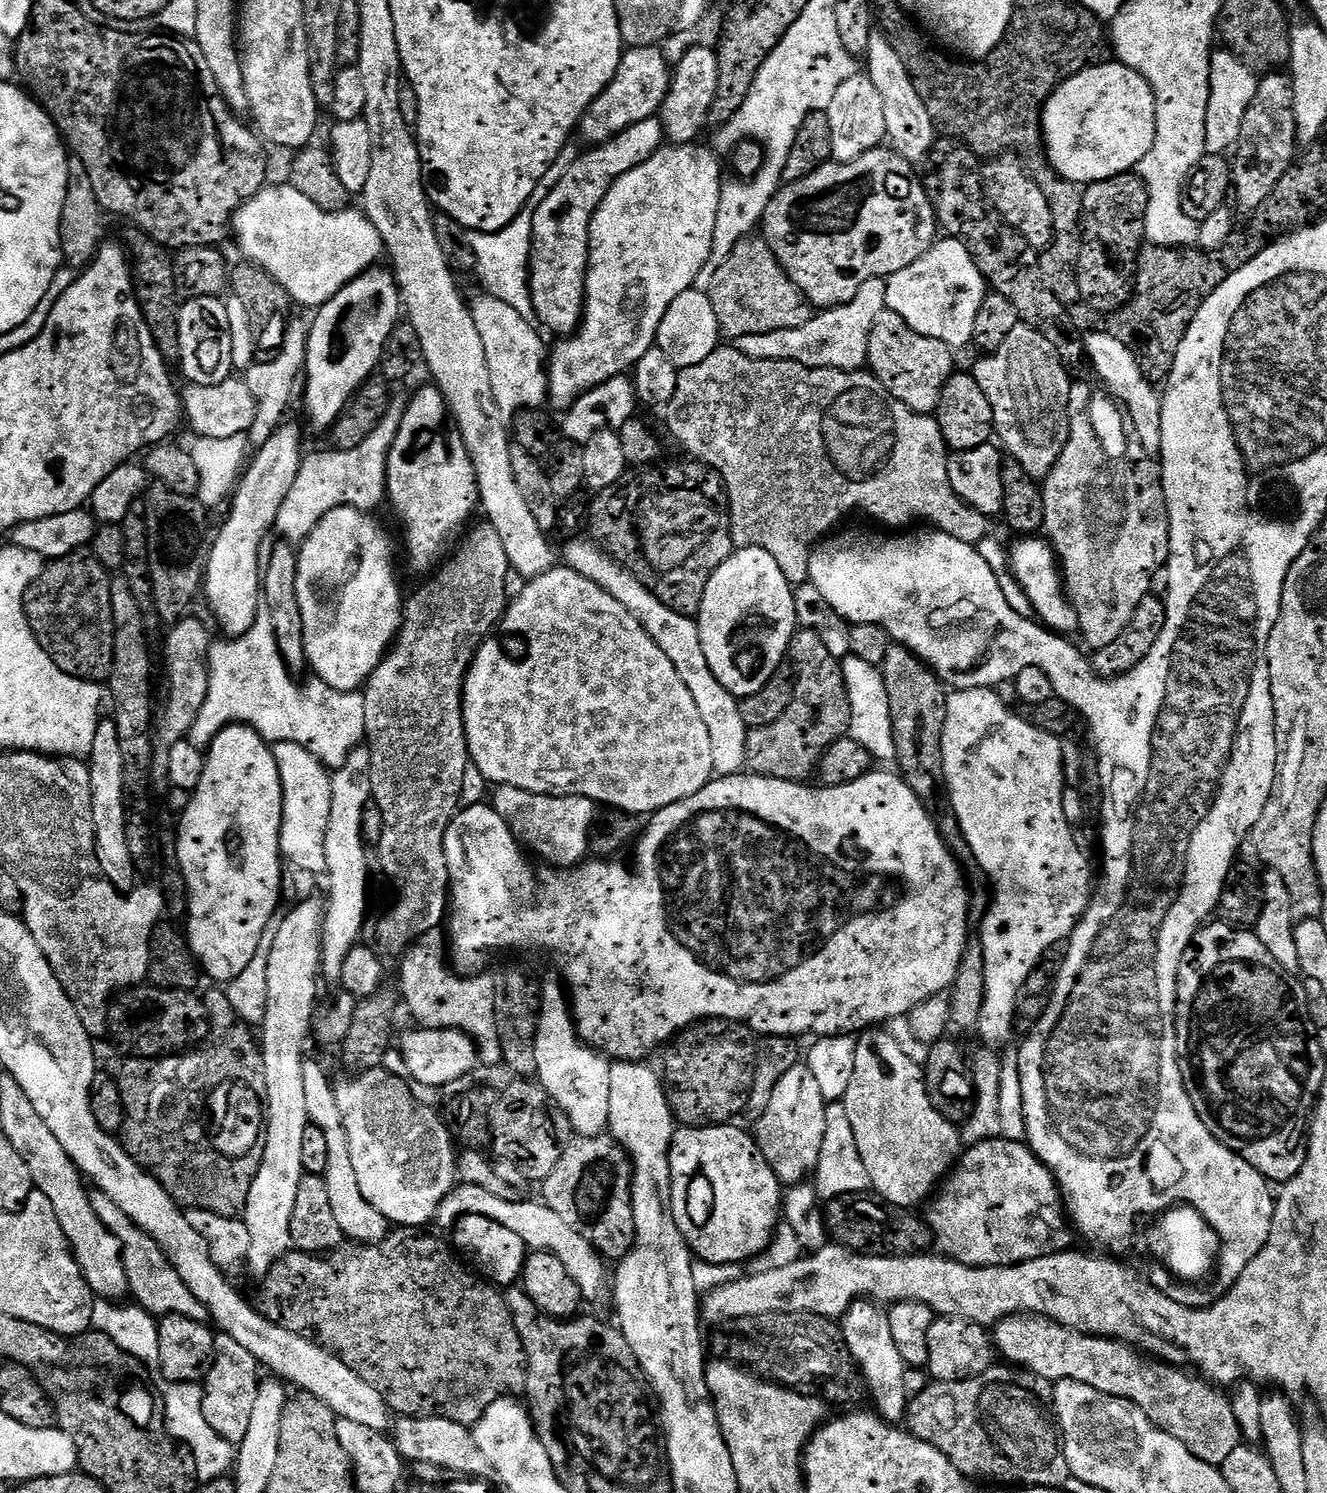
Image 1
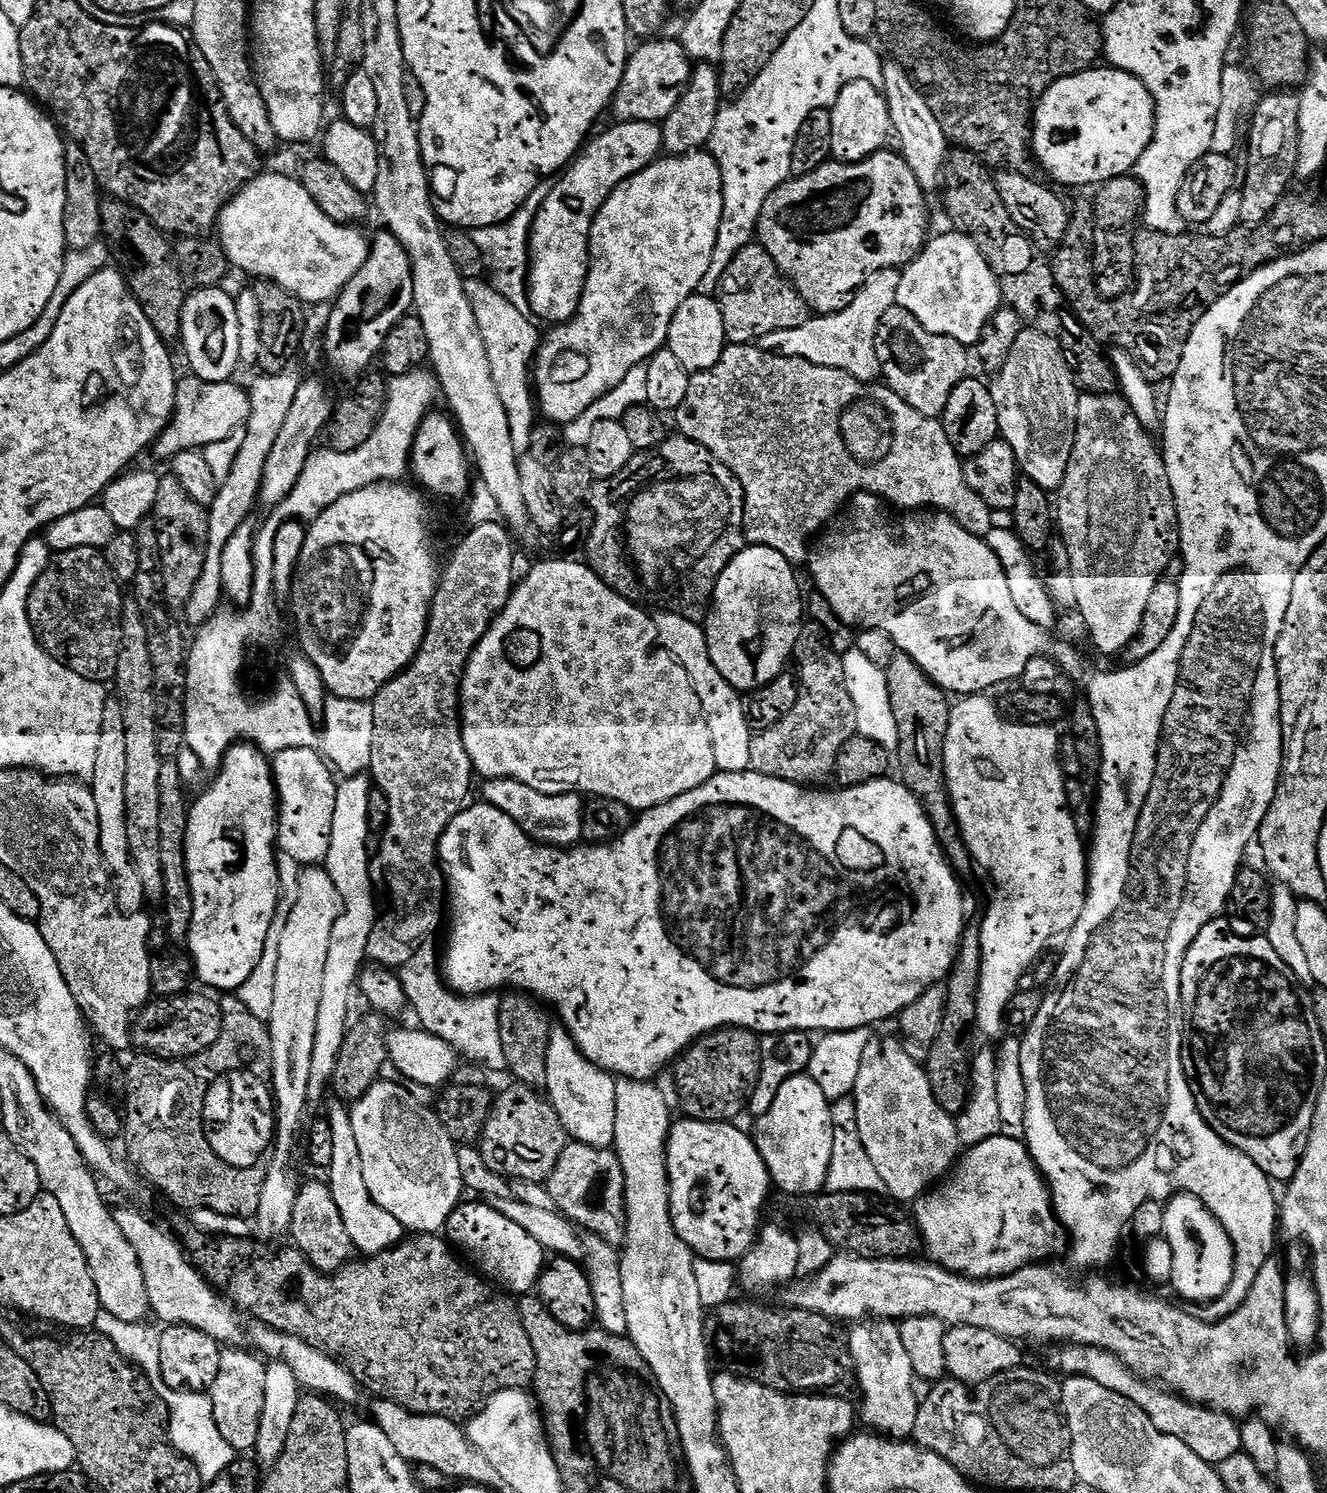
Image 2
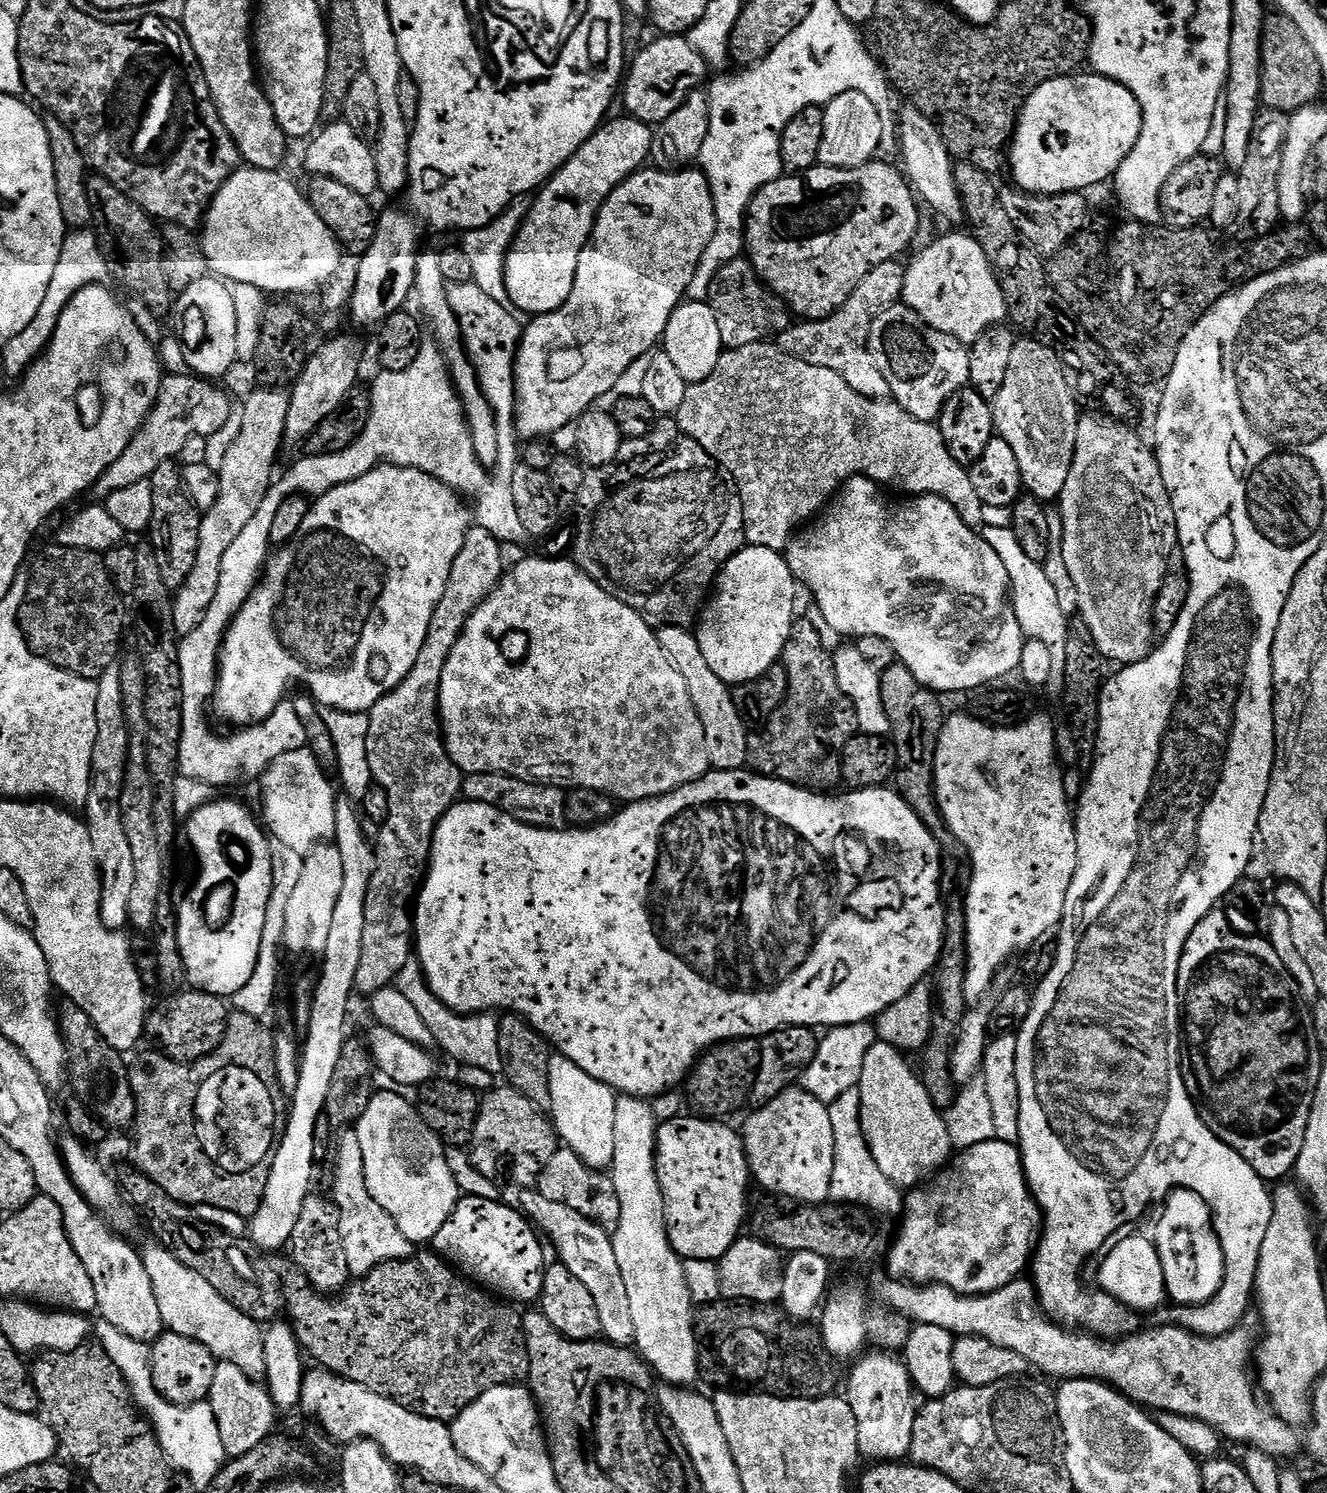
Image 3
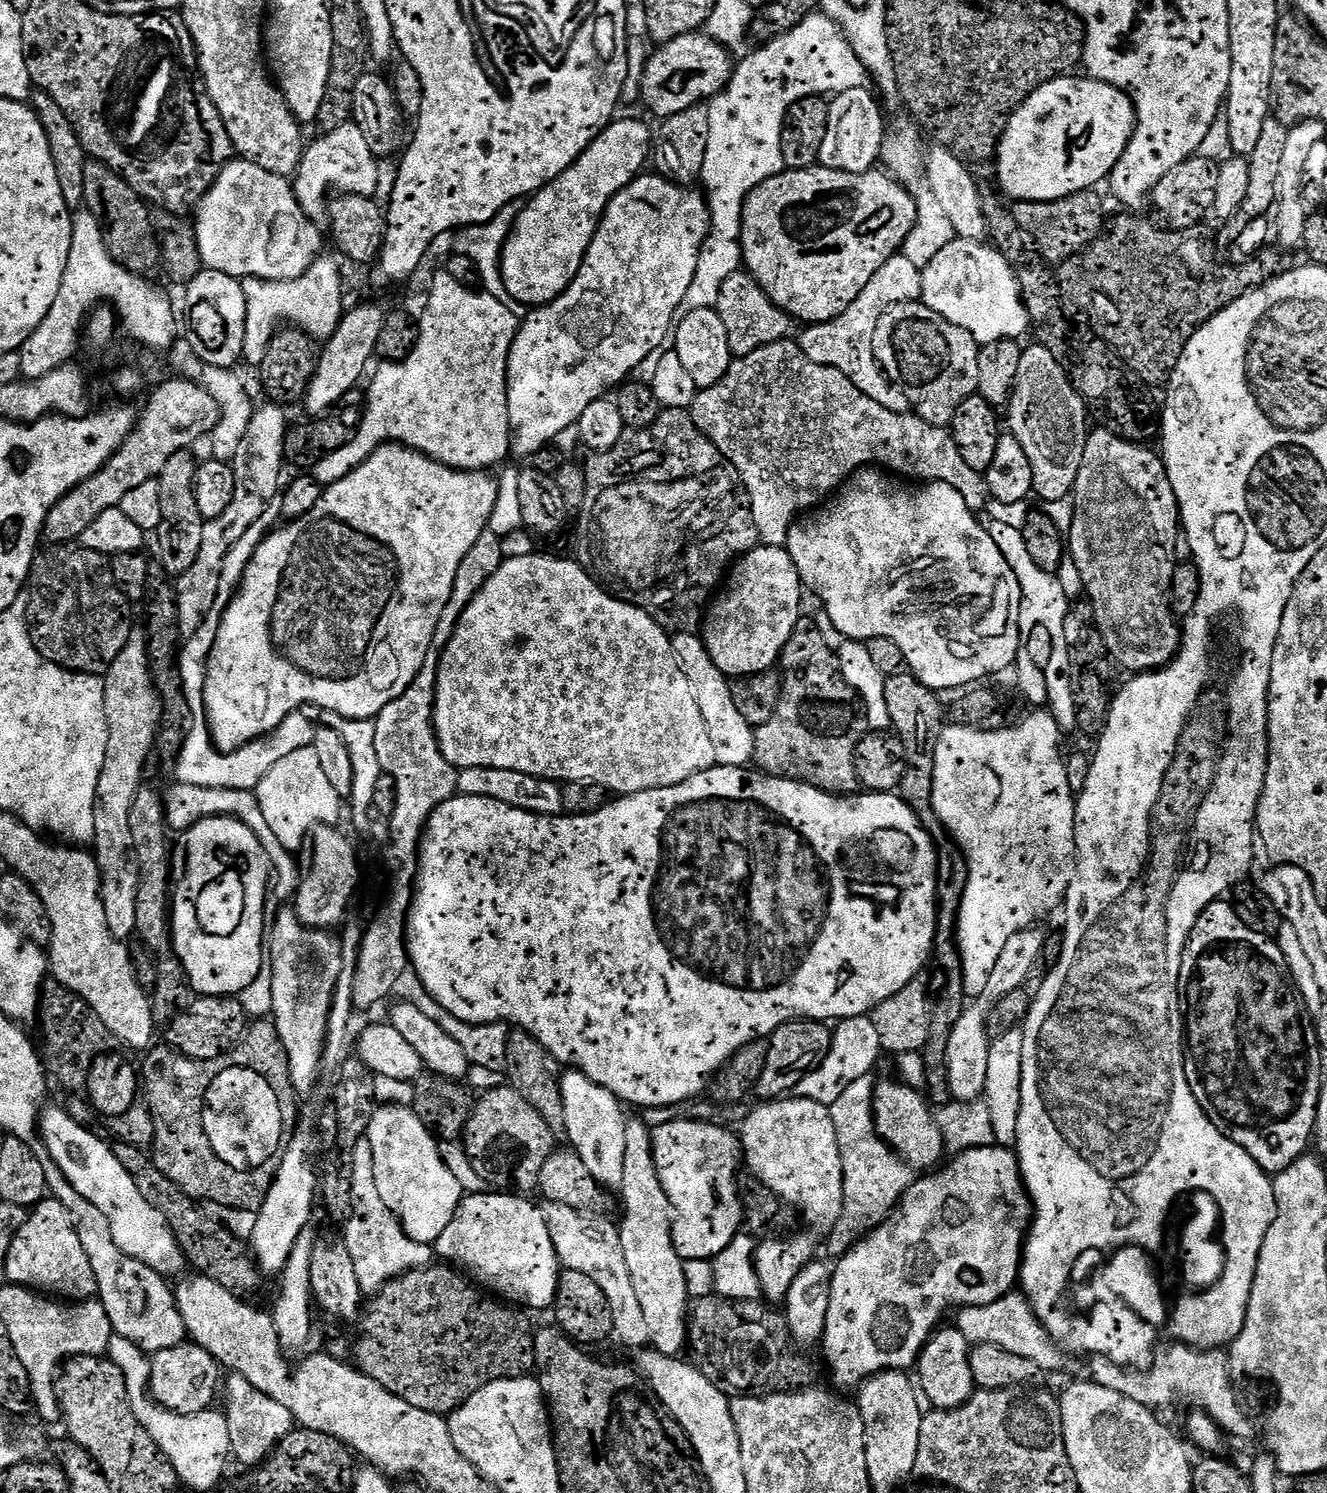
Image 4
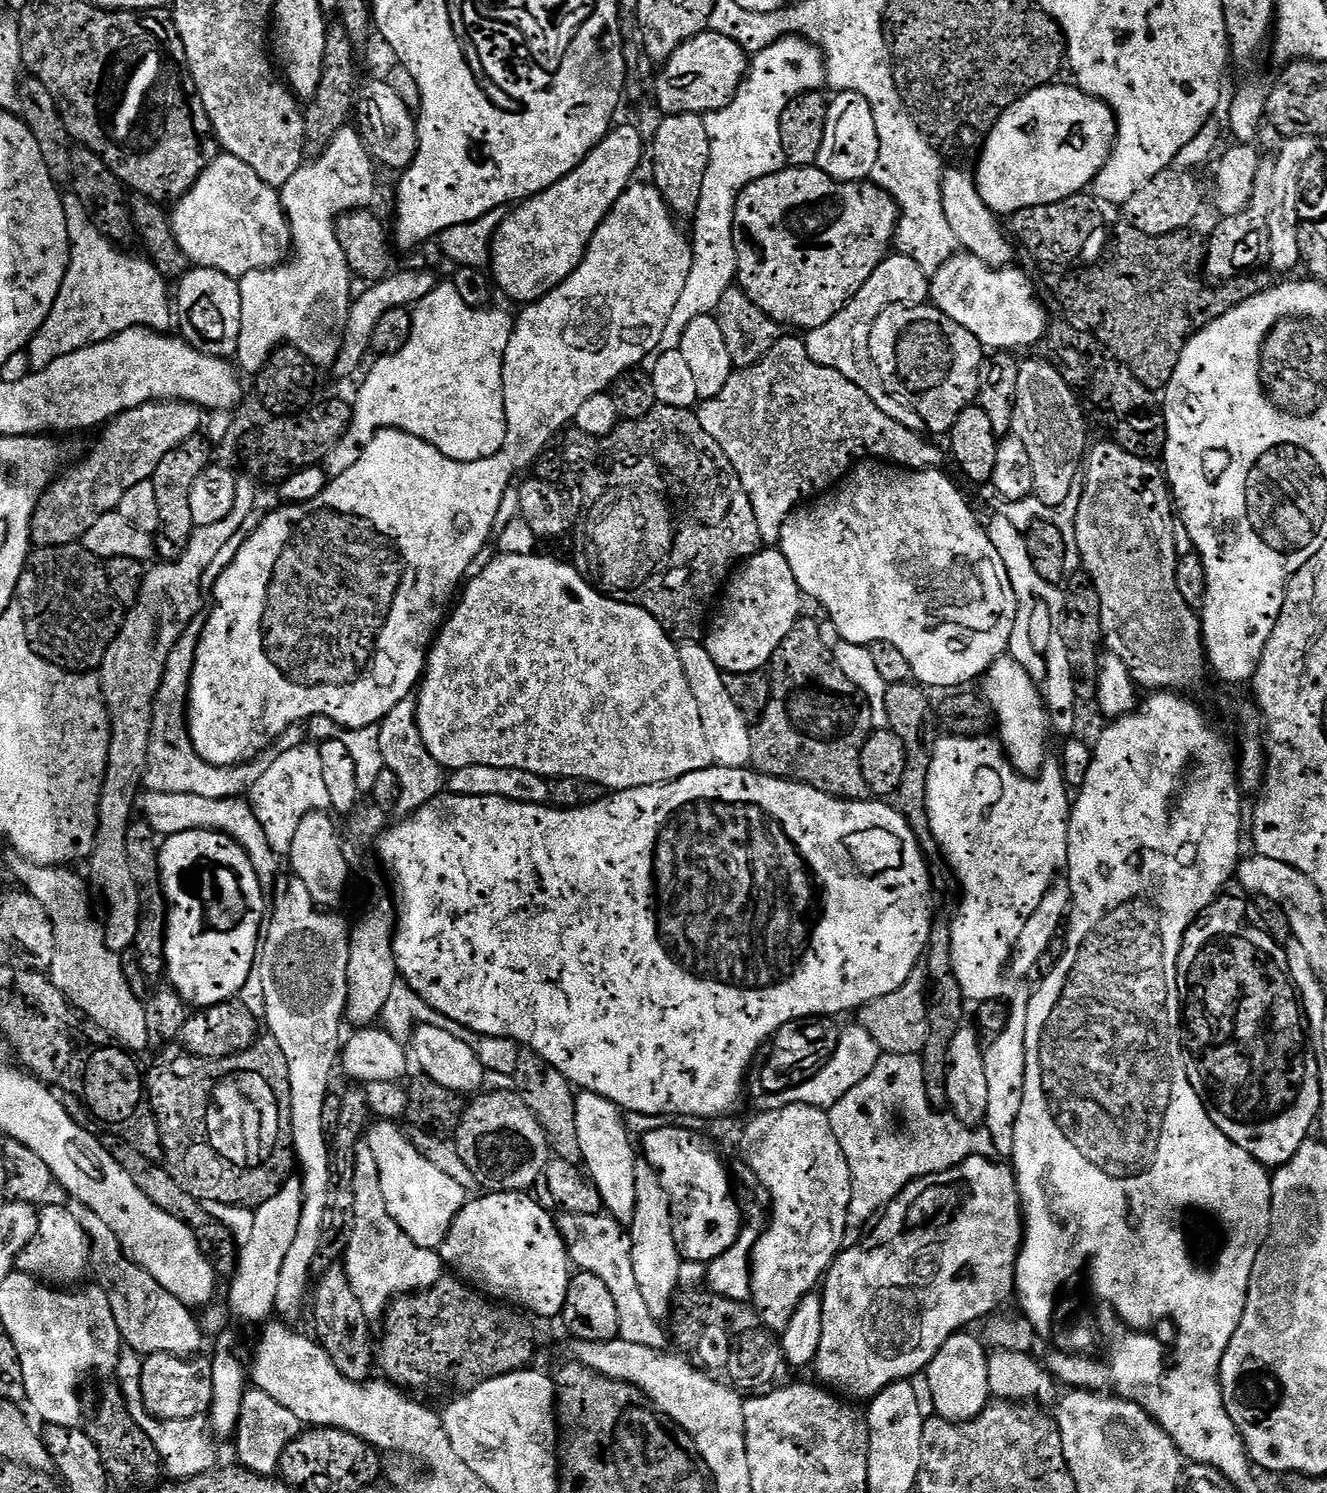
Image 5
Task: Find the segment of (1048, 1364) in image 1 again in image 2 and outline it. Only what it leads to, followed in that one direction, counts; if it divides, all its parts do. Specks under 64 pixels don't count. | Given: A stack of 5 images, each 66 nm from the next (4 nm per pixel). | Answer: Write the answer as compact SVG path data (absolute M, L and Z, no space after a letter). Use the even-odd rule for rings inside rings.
M1060 1346L1057 1348L1060 1349L1053 1354L1052 1364L1058 1371L1064 1372L1065 1377L1085 1376L1098 1382L1098 1386L1106 1386L1106 1390L1126 1398L1138 1410L1142 1410L1142 1414L1146 1414L1146 1418L1150 1418L1150 1422L1162 1434L1166 1434L1170 1438L1178 1438L1178 1442L1186 1442L1186 1446L1190 1446L1190 1450L1194 1450L1194 1454L1198 1454L1198 1458L1202 1458L1202 1462L1219 1466L1222 1462L1226 1462L1226 1458L1230 1458L1235 1452L1241 1451L1240 1424L1233 1417L1226 1415L1225 1412L1215 1412L1213 1408L1203 1408L1200 1404L1191 1404L1189 1400L1177 1396L1175 1392L1167 1391L1155 1383L1145 1382L1143 1379L1132 1375L1132 1372L1117 1357L1105 1352L1099 1346Z

